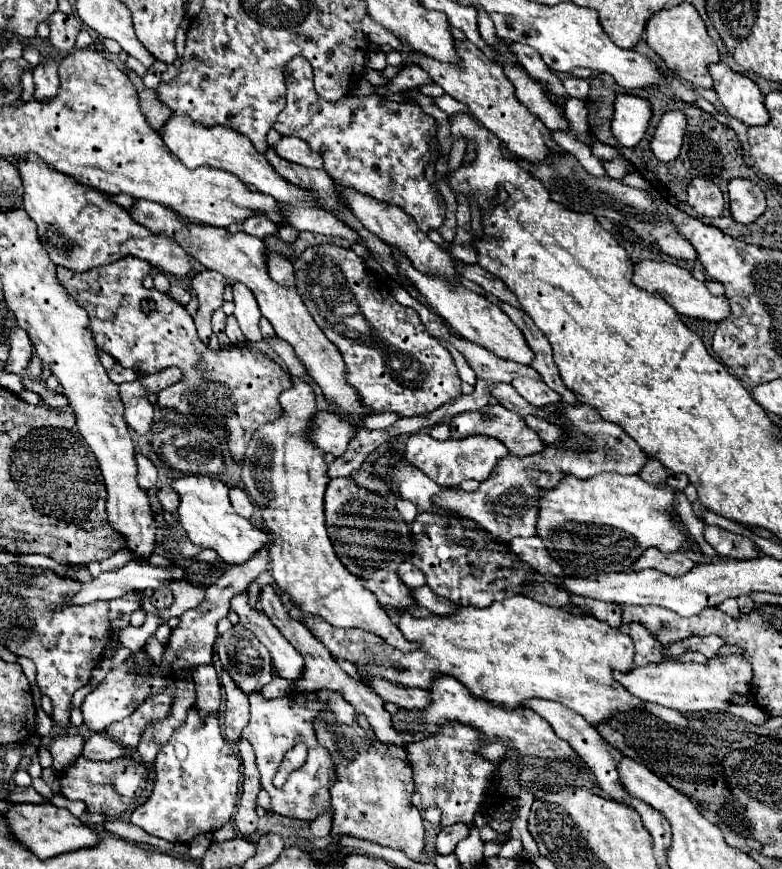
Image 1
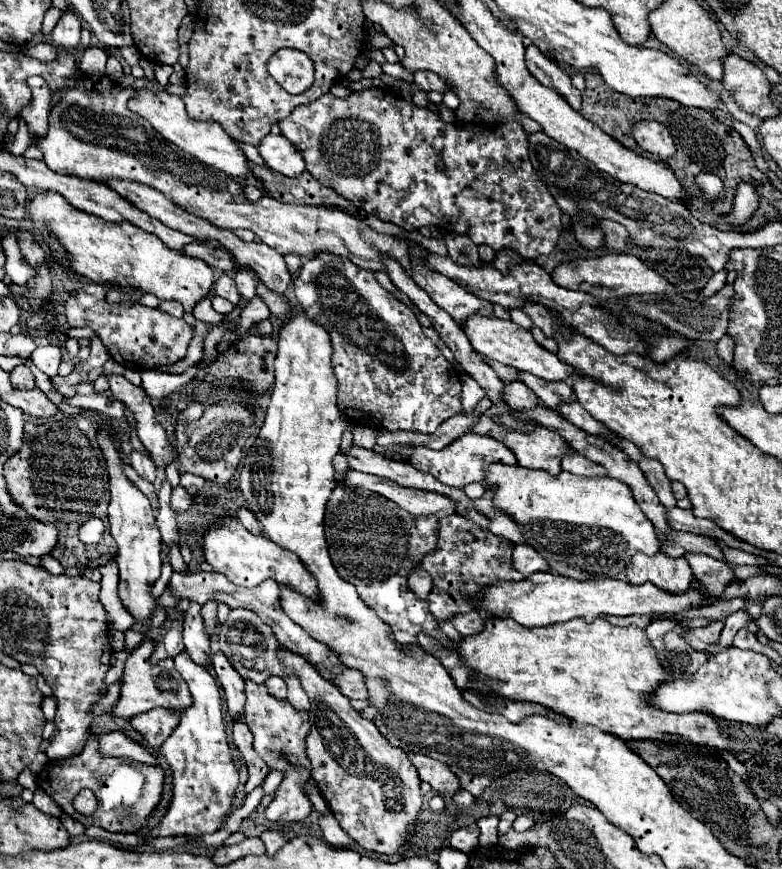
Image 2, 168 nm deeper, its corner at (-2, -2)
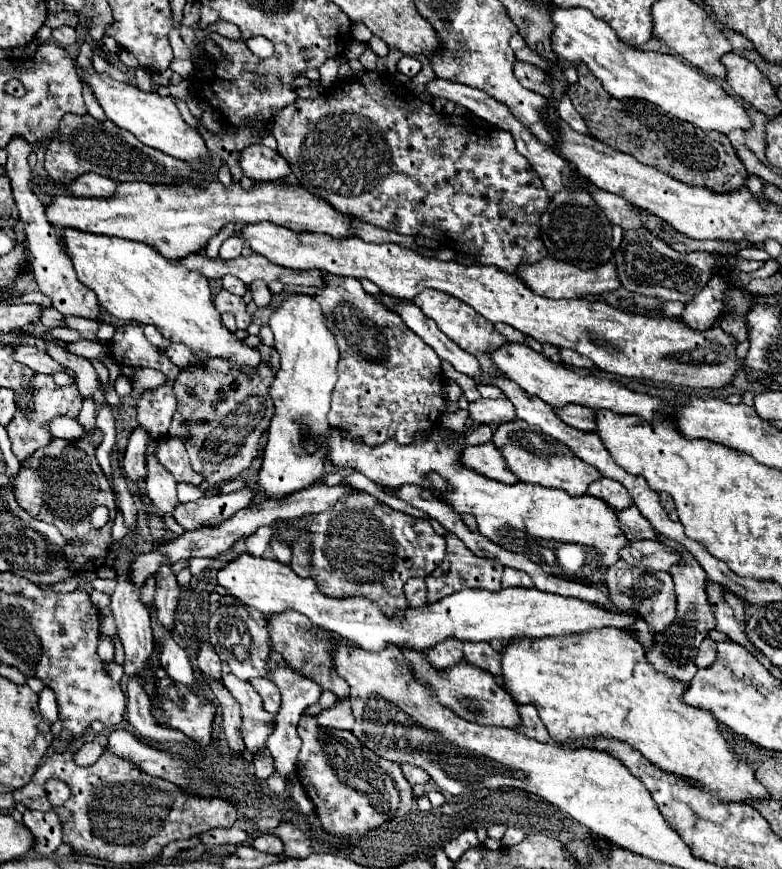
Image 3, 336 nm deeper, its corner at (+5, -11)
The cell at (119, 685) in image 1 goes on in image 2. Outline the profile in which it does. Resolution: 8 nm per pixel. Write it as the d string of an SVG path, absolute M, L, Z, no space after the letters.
M144 639L126 659L122 681L120 681L120 695L118 695L118 701L116 701L110 717L130 719L130 717L150 711L154 707L168 707L168 709L184 711L186 707L192 705L192 695L190 695L188 685L182 679L182 675L178 671L166 671L158 665L152 665L150 663L152 653L154 653L154 641Z

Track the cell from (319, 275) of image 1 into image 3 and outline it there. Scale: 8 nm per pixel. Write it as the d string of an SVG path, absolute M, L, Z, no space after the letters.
M329 274L327 286L319 288L315 298L323 306L325 324L339 344L339 378L327 414L329 424L369 446L389 438L409 444L415 432L435 428L445 412L445 398L441 396L441 360L431 352L431 346L423 344L395 312L367 294L357 278Z

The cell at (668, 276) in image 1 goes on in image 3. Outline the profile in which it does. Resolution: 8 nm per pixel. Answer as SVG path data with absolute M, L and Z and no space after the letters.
M543 258L539 264L525 264L523 268L519 268L517 272L519 280L523 280L523 284L527 284L527 288L533 288L535 294L545 296L545 298L581 298L585 294L603 294L603 292L611 292L615 288L619 288L619 278L617 278L617 270L611 262L597 266L595 270L579 270L573 264L567 262L559 262L553 258Z

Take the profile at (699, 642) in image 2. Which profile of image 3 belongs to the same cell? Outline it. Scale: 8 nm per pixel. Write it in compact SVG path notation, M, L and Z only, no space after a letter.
M705 638L699 646L699 652L697 652L697 668L707 668L709 664L713 664L717 658L717 644L711 640L711 638Z

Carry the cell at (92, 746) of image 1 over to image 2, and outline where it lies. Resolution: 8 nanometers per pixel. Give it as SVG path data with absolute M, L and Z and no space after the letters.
M120 731L98 735L98 745L100 745L100 753L106 757L126 757L126 759L132 759L138 763L158 765L156 757L152 753L148 753L144 747L140 747L138 743L134 743L130 737L126 737Z

